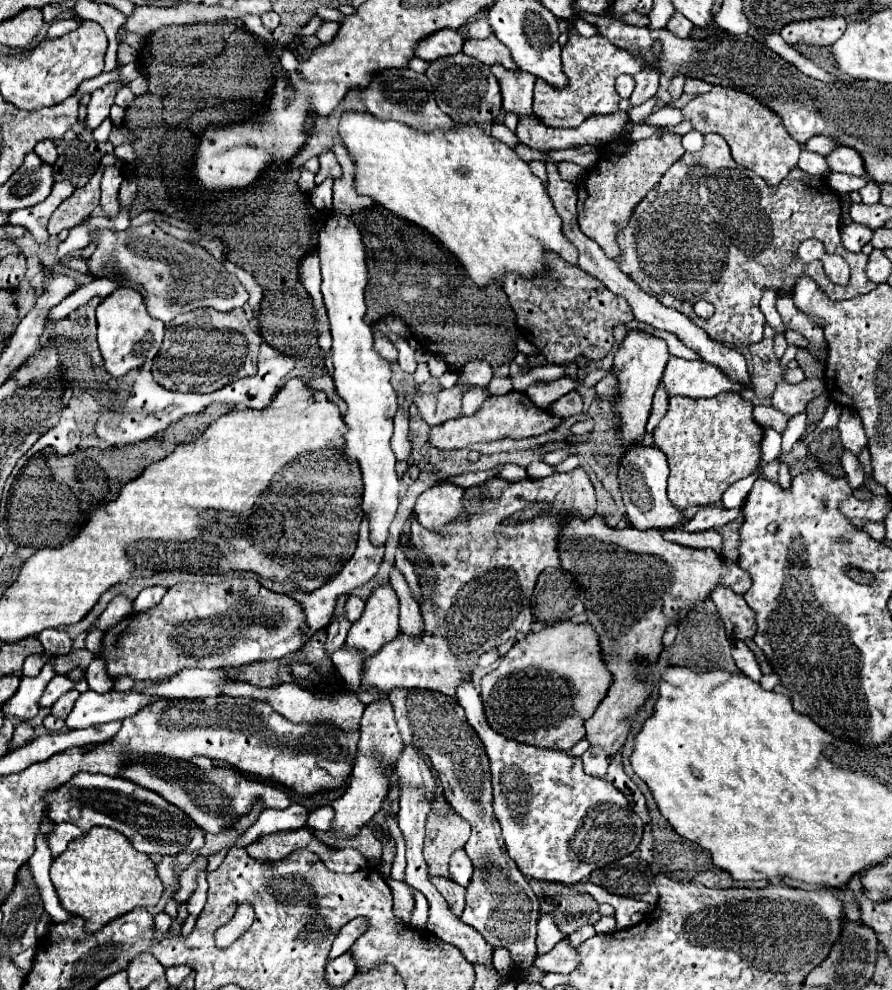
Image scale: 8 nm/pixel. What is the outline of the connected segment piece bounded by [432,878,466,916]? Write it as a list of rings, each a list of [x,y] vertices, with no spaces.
[[[432,878],[432,884],[438,888],[440,894],[444,894],[444,900],[448,902],[450,910],[460,916],[462,910],[464,910],[464,888],[448,878]]]

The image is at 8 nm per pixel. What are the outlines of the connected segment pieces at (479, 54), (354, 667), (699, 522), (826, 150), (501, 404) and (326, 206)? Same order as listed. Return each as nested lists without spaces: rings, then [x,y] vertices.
[[[494,36],[484,38],[484,40],[466,40],[464,52],[482,64],[500,64],[506,70],[518,70],[516,62],[510,56],[510,50]]]
[[[342,646],[332,654],[332,662],[334,662],[338,674],[342,676],[346,688],[356,692],[360,688],[360,680],[362,680],[362,672],[364,672],[364,662],[366,662],[364,654],[354,648]]]
[[[704,506],[696,512],[694,518],[690,518],[686,524],[684,524],[684,530],[688,532],[704,532],[704,530],[714,530],[714,528],[720,528],[728,522],[734,522],[736,518],[742,516],[742,510],[740,508],[720,508],[720,506]]]
[[[818,134],[818,136],[812,136],[808,142],[806,142],[806,150],[810,150],[810,152],[818,152],[818,154],[822,154],[822,156],[828,156],[832,150],[836,150],[840,144],[834,140],[834,138],[830,138],[830,136],[822,136],[822,134]]]
[[[508,392],[504,396],[490,396],[484,400],[478,412],[472,416],[462,416],[456,420],[444,422],[440,428],[432,428],[428,434],[428,440],[432,446],[438,450],[452,450],[452,448],[462,448],[474,442],[492,442],[500,438],[528,438],[528,436],[540,436],[548,430],[554,430],[562,418],[552,416],[548,410],[540,410],[536,404],[526,398],[522,392]]]
[[[324,180],[320,186],[316,186],[310,200],[318,210],[332,210],[332,180]]]

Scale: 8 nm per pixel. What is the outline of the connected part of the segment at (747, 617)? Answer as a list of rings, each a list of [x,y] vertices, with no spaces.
[[[716,588],[712,592],[712,602],[716,604],[716,610],[720,614],[720,620],[724,622],[726,634],[730,640],[748,640],[756,632],[754,612],[744,602],[744,596],[734,594],[730,588]]]

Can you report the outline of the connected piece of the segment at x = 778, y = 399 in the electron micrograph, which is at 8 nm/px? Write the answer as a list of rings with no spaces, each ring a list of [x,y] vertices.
[[[784,378],[778,382],[778,386],[772,395],[772,406],[786,416],[800,414],[806,410],[806,406],[818,398],[826,390],[824,382],[820,378],[804,380],[800,384],[788,384]]]

